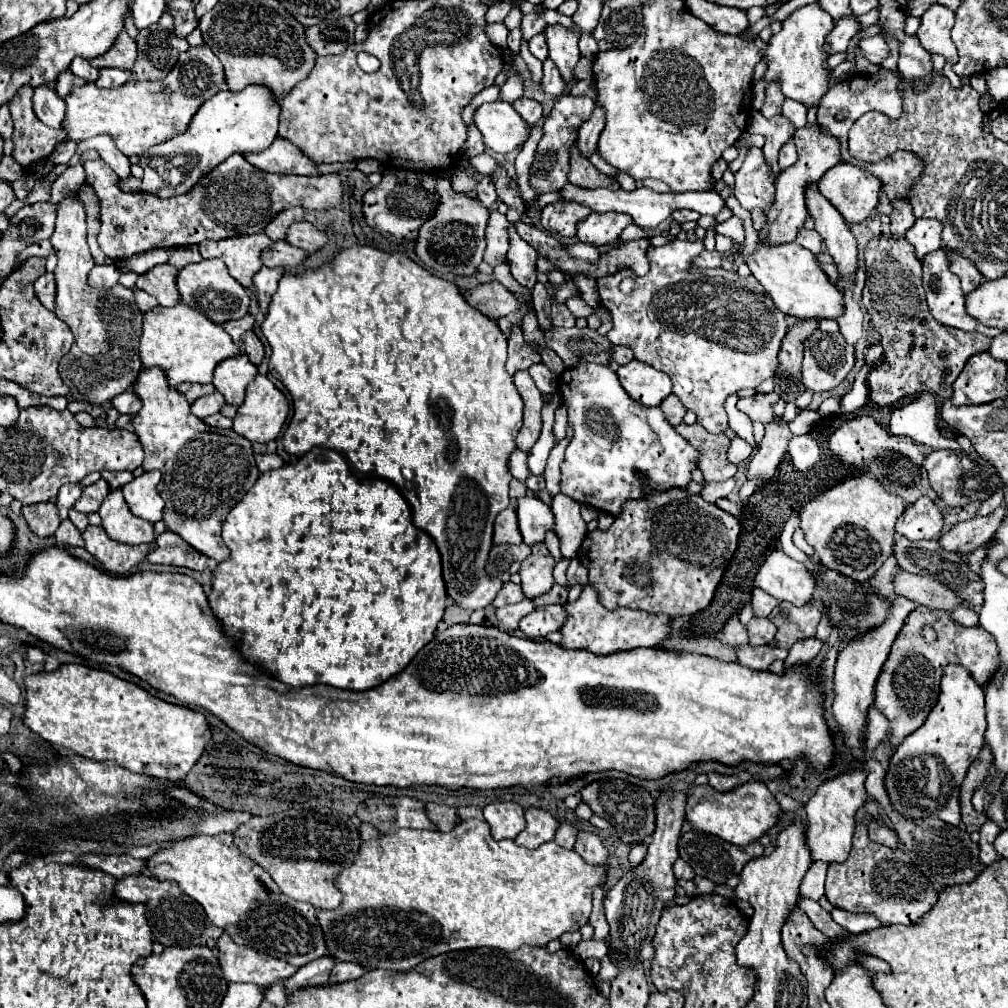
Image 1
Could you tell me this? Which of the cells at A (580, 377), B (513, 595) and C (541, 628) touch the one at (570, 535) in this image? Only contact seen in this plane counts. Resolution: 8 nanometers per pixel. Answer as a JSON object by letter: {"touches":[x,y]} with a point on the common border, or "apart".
{"A":{"touches":[571,497]},"B":"apart","C":"apart"}

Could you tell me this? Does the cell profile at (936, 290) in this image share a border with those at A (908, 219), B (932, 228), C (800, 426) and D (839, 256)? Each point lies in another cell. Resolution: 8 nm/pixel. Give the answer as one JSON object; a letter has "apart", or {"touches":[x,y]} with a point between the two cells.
{"A":"apart","B":{"touches":[931,253]},"C":"apart","D":"apart"}

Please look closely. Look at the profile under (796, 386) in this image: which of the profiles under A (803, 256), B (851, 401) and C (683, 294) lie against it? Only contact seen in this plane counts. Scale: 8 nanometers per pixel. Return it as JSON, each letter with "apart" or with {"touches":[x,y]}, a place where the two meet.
{"A":{"touches":[806,318]},"B":"apart","C":{"touches":[779,349]}}

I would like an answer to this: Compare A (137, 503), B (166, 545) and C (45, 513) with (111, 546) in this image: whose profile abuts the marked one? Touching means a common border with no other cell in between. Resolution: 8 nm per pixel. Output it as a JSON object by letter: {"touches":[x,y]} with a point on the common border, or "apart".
{"A":"apart","B":{"touches":[152,550]},"C":"apart"}

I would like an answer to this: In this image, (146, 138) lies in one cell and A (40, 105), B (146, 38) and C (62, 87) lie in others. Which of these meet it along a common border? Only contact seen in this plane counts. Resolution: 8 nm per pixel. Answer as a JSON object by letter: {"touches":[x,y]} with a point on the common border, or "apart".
{"A":{"touches":[64,113]},"B":{"touches":[165,75]},"C":{"touches":[73,88]}}

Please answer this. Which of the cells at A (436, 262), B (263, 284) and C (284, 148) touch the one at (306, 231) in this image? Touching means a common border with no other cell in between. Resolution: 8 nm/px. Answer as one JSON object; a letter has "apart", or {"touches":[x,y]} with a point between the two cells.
{"A":"apart","B":"apart","C":"apart"}

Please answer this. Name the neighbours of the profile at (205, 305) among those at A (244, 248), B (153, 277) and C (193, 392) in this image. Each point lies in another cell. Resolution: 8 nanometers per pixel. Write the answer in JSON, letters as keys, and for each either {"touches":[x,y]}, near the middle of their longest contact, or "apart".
{"A":{"touches":[228,271]},"B":{"touches":[177,286]},"C":"apart"}

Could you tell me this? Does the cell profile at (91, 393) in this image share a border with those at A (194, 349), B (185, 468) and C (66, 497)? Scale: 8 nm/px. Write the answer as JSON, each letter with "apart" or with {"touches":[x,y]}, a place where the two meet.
{"A":{"touches":[140,340]},"B":{"touches":[135,377]},"C":"apart"}

